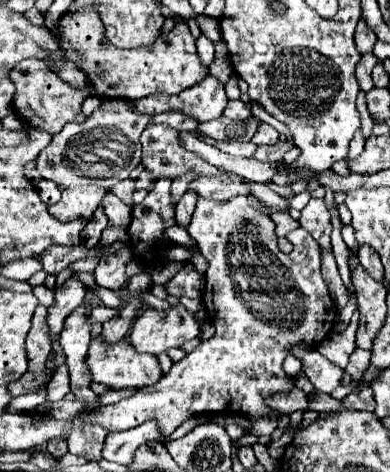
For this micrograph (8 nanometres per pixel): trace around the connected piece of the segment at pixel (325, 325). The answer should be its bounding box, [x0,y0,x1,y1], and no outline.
[84,195,336,437]

